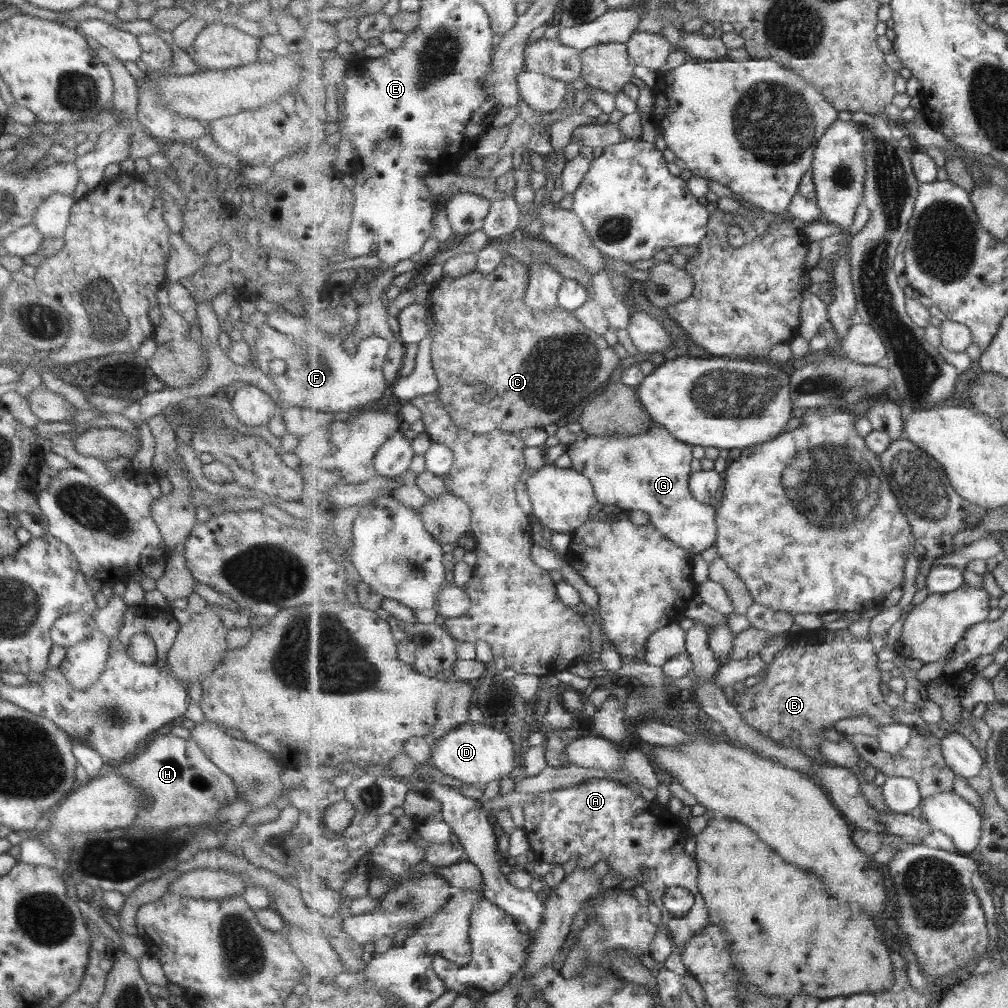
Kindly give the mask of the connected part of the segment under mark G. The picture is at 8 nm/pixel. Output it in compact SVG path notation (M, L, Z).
M652 421L652 427L645 434L638 434L637 436L625 435L603 435L593 436L588 435L584 440L579 439L568 446L568 456L571 458L571 468L577 470L577 472L583 472L585 476L588 476L594 483L598 502L605 506L605 509L623 509L626 511L641 510L649 514L649 522L653 526L657 527L665 536L668 536L675 544L681 546L685 550L694 554L701 554L705 550L709 550L711 546L716 544L718 535L718 526L716 523L716 504L704 505L701 501L698 501L693 496L692 489L690 488L690 479L692 478L693 470L691 470L691 460L693 460L693 446L691 444L684 444L677 437L674 437L672 433L668 431L663 425Z

